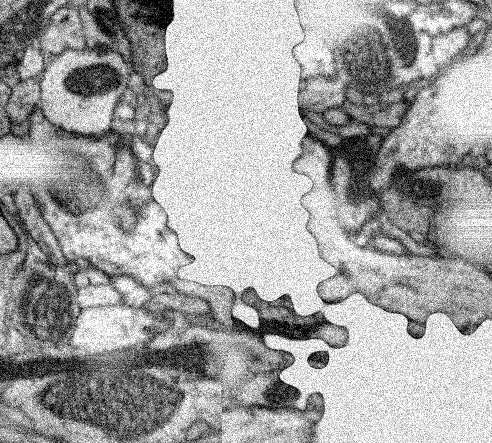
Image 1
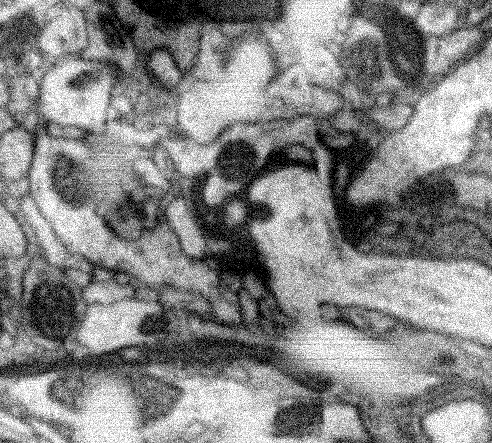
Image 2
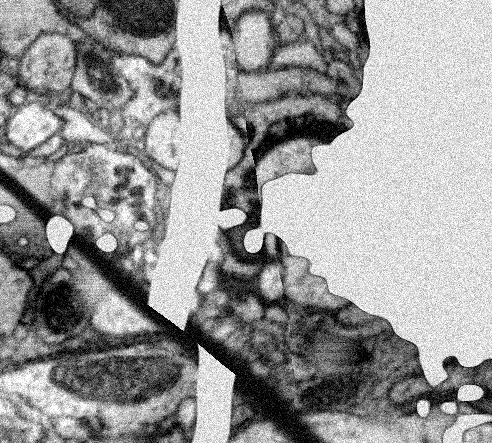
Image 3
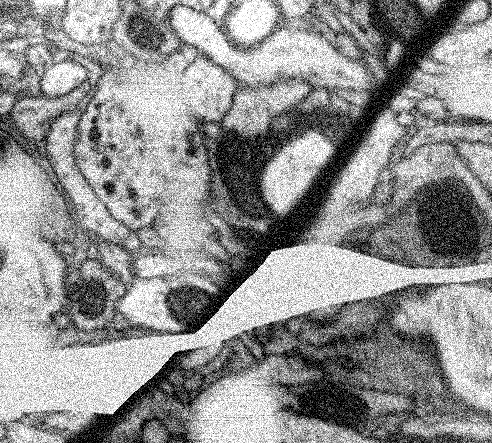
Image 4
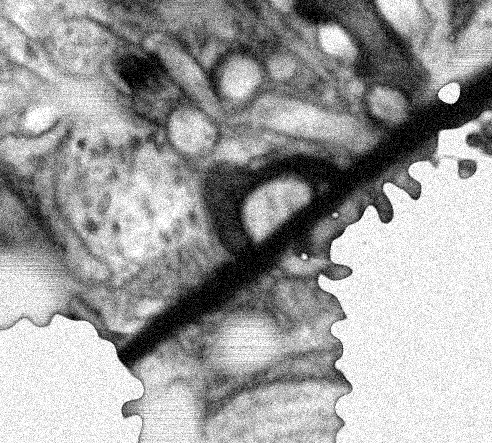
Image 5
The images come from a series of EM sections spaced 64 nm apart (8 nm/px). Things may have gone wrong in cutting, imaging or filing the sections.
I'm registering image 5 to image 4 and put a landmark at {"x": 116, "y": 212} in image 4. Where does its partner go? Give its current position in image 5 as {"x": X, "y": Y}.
{"x": 100, "y": 250}

